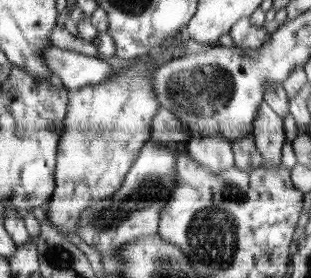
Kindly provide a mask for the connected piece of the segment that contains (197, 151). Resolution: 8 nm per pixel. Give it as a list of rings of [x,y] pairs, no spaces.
[[[191,136],[188,141],[191,158],[210,172],[222,172],[233,166],[233,152],[231,141],[220,136]]]

